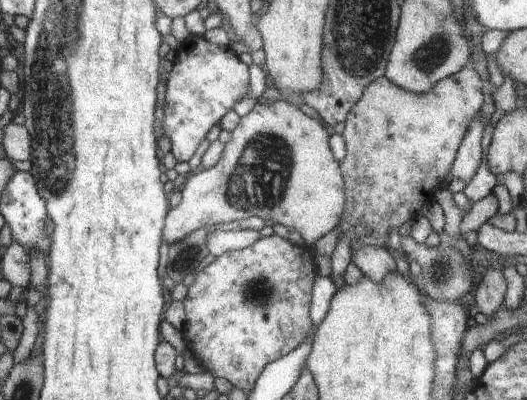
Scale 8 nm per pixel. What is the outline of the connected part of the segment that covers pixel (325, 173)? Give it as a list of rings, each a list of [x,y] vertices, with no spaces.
[[[264,100],[258,101],[254,104],[254,107],[244,116],[240,118],[236,128],[231,131],[231,139],[225,143],[224,151],[222,152],[222,157],[220,161],[214,165],[214,167],[204,169],[200,172],[197,172],[195,175],[190,176],[184,189],[181,191],[181,200],[180,203],[172,208],[167,215],[167,224],[164,225],[164,241],[170,244],[175,244],[177,241],[186,239],[188,235],[191,235],[192,232],[195,232],[198,228],[203,228],[204,226],[213,227],[216,224],[224,223],[237,223],[240,220],[246,220],[249,217],[259,217],[263,219],[266,224],[276,224],[284,225],[290,231],[290,233],[296,231],[304,238],[306,247],[311,247],[314,245],[320,237],[324,237],[326,233],[334,230],[334,227],[338,225],[340,217],[343,217],[345,212],[344,207],[344,181],[342,181],[342,167],[336,161],[334,154],[330,151],[330,145],[328,145],[328,133],[326,129],[318,123],[318,120],[312,119],[308,115],[304,115],[300,111],[300,107],[296,107],[293,104],[290,104],[286,101],[276,101],[276,102],[266,102]]]

